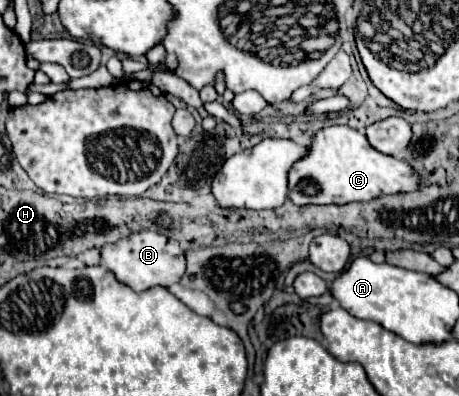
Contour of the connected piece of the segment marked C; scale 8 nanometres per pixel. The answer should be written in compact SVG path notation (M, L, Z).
M332 125L320 129L308 147L308 155L292 165L288 187L290 199L296 205L346 205L354 201L366 203L382 195L418 191L420 175L404 159L376 151L364 131Z

